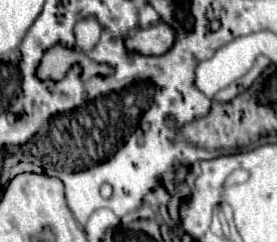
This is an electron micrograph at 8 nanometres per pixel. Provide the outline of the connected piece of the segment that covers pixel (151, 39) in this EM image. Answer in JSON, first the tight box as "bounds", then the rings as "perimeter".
{"bounds":[125,22,177,56],"perimeter":[[[159,22],[159,24],[151,26],[151,28],[137,28],[137,30],[133,30],[127,36],[125,44],[133,52],[159,56],[159,54],[169,52],[169,48],[175,44],[175,40],[177,40],[175,28],[171,28],[165,22]]]}

